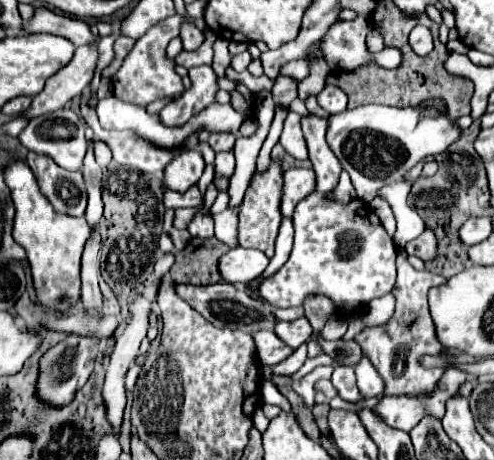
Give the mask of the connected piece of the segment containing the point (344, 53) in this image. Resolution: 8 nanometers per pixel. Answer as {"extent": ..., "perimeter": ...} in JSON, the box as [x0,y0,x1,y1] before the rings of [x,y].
{"extent":[322,16,402,72],"perimeter":[[[356,16],[354,20],[334,22],[328,34],[322,38],[324,60],[332,72],[356,70],[366,64],[380,68],[398,68],[402,62],[402,52],[390,48],[390,54],[370,52],[366,46],[366,36],[370,30],[370,16]]]}

